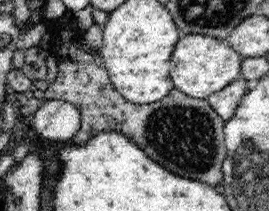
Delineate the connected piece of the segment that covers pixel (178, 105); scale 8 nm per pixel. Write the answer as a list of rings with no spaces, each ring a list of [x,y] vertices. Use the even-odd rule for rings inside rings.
[[[42,18],[47,25],[51,38],[48,43],[48,52],[54,61],[57,62],[57,76],[44,91],[44,99],[63,100],[72,103],[81,116],[79,131],[70,137],[68,143],[82,144],[85,140],[103,130],[117,130],[125,132],[137,146],[139,146],[151,159],[169,169],[169,171],[189,179],[205,181],[209,185],[217,185],[223,181],[222,163],[225,159],[224,127],[225,122],[217,115],[217,112],[207,103],[205,99],[195,99],[185,95],[178,89],[171,89],[159,101],[153,103],[135,103],[125,99],[117,88],[113,86],[109,72],[102,56],[98,51],[92,51],[85,44],[84,33],[67,18],[59,20],[47,20]]]

